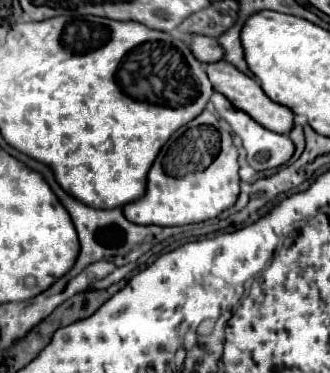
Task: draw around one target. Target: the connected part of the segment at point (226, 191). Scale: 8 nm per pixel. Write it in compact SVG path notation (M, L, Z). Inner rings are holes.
M203 111L199 117L177 129L171 139L159 151L149 175L147 175L147 191L141 199L123 207L123 215L133 223L143 225L187 225L199 223L205 219L217 217L223 209L231 207L239 197L239 163L237 149L231 143L231 135L221 129L219 119L211 111Z

